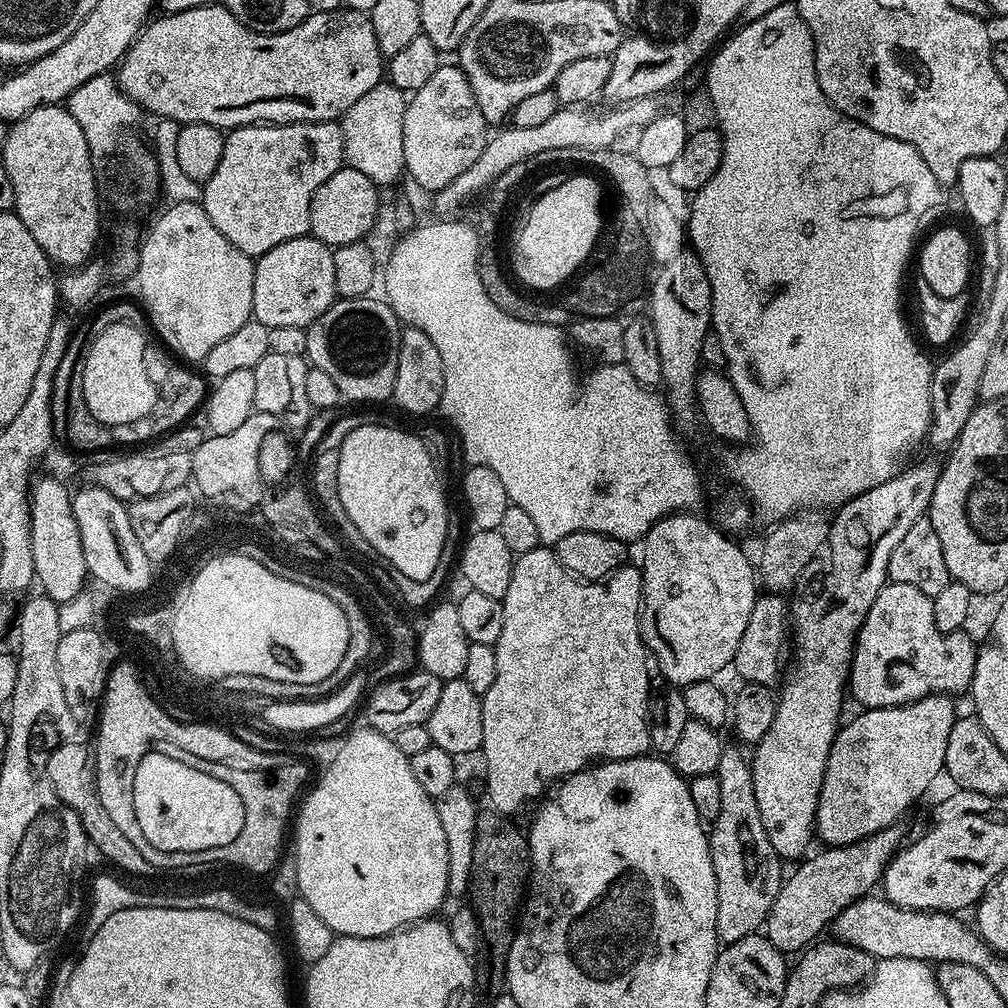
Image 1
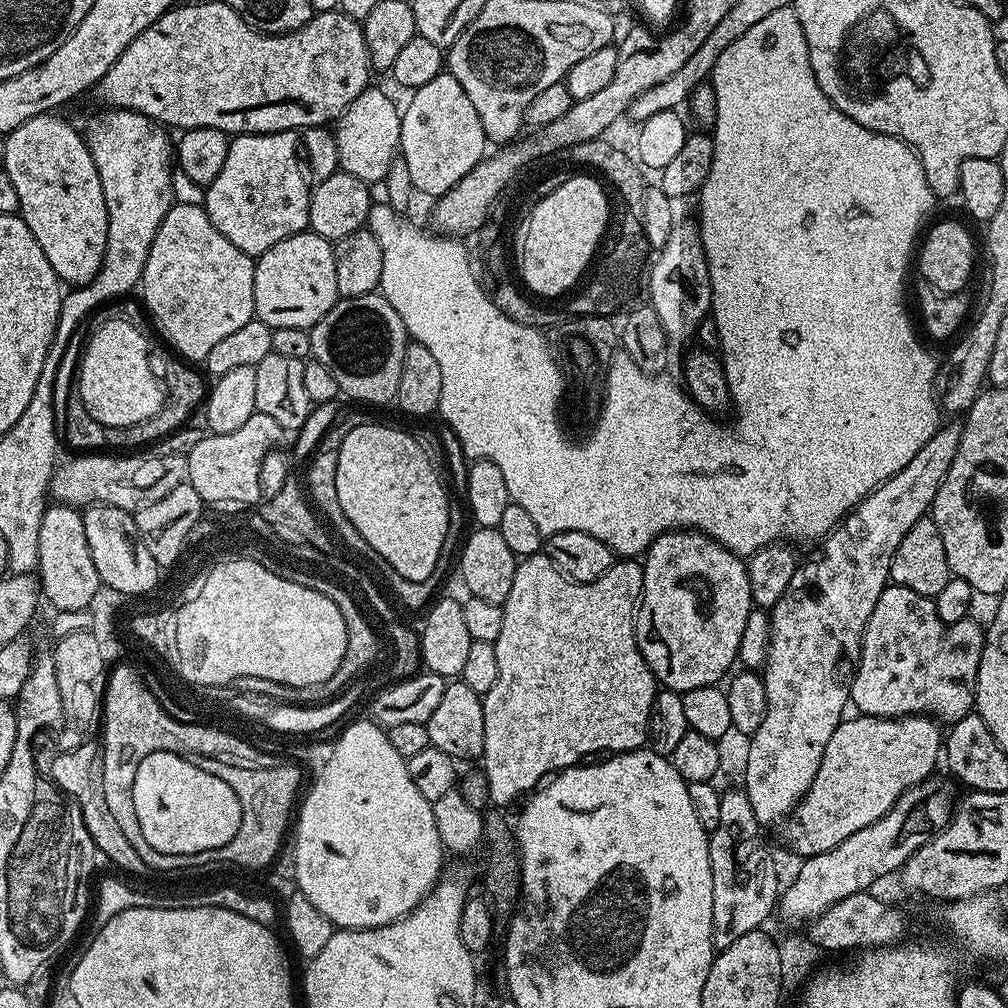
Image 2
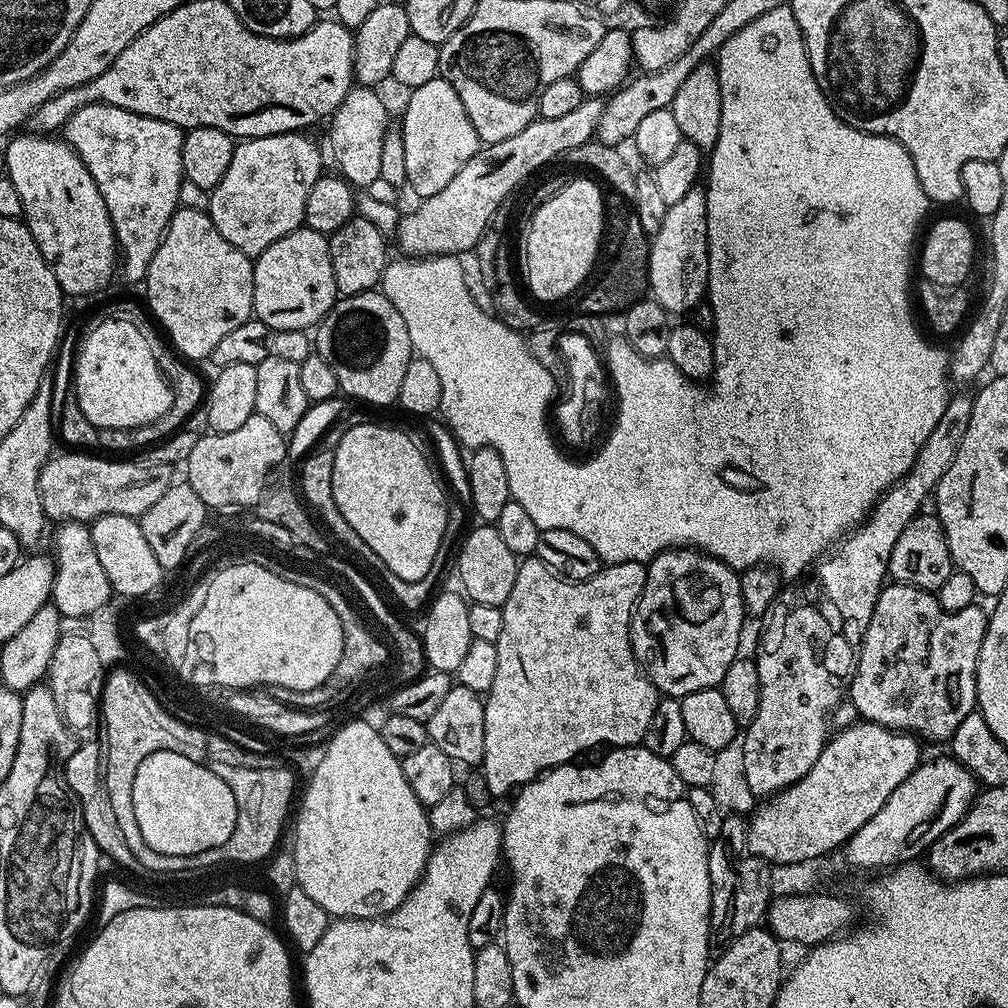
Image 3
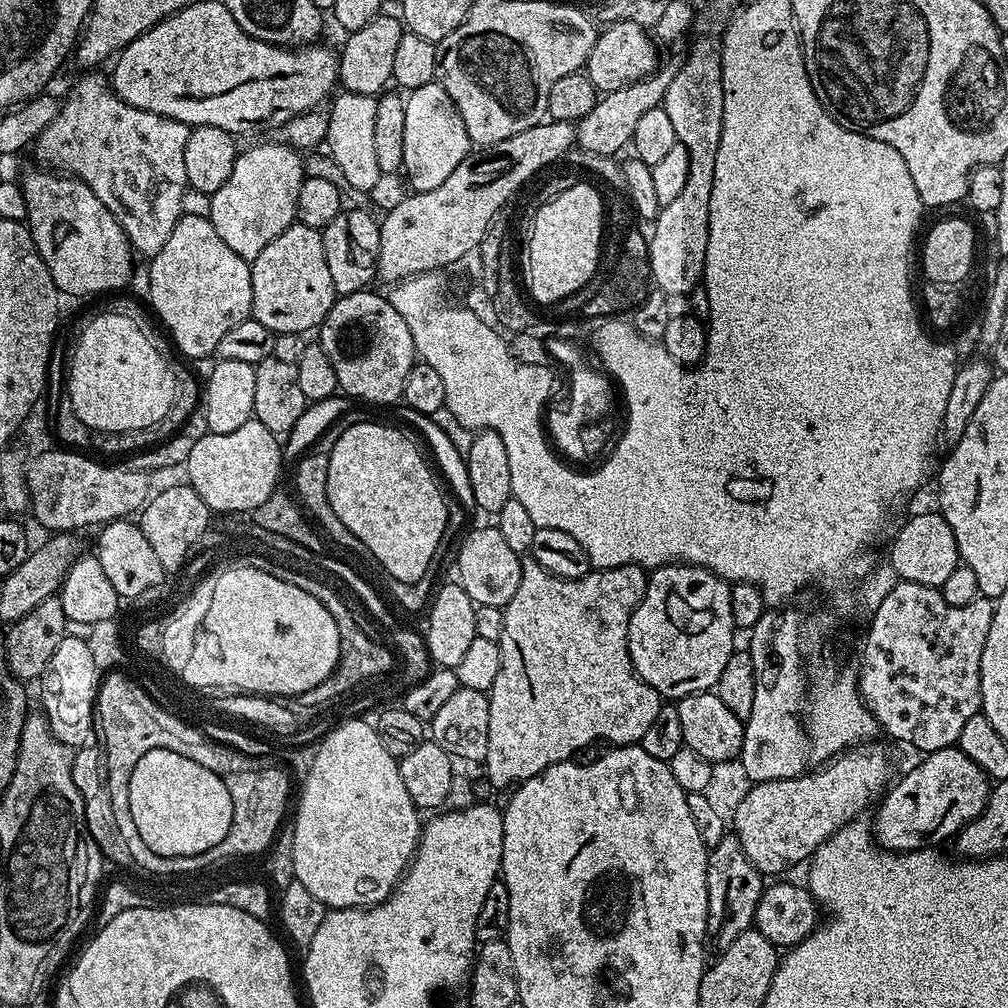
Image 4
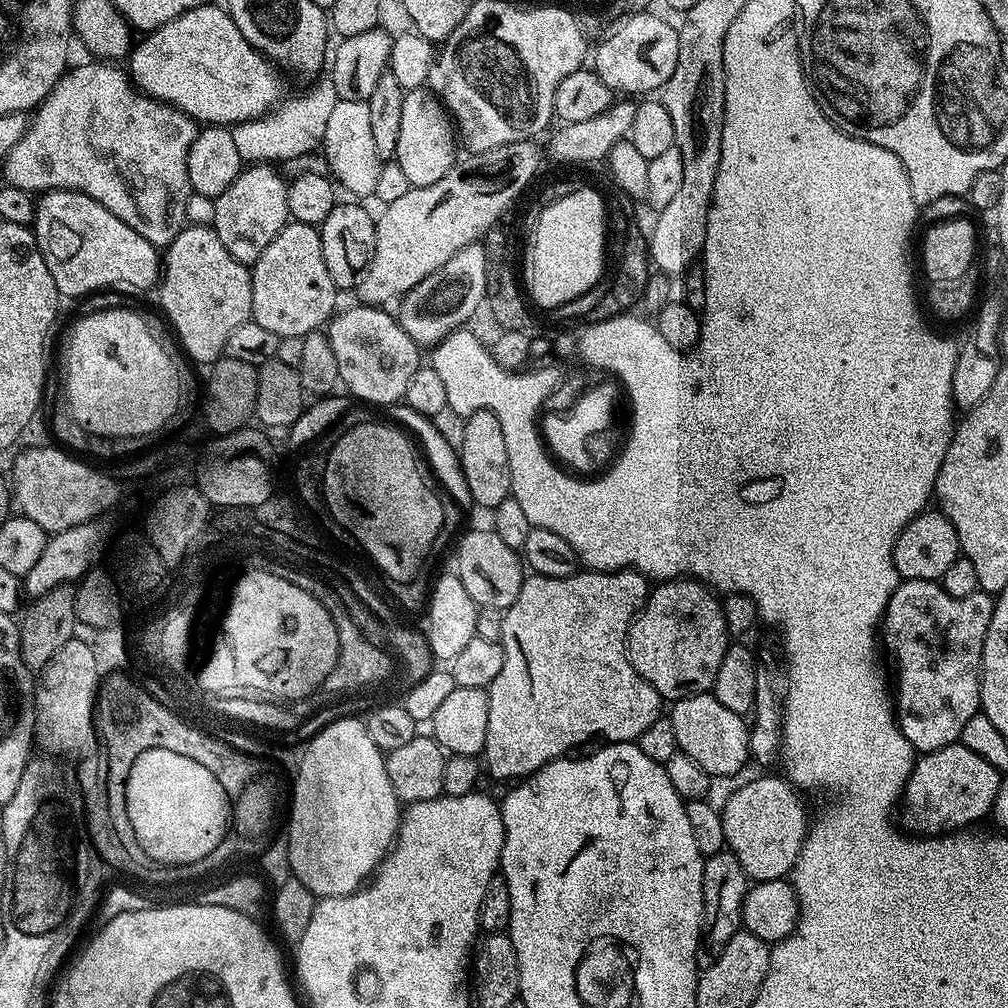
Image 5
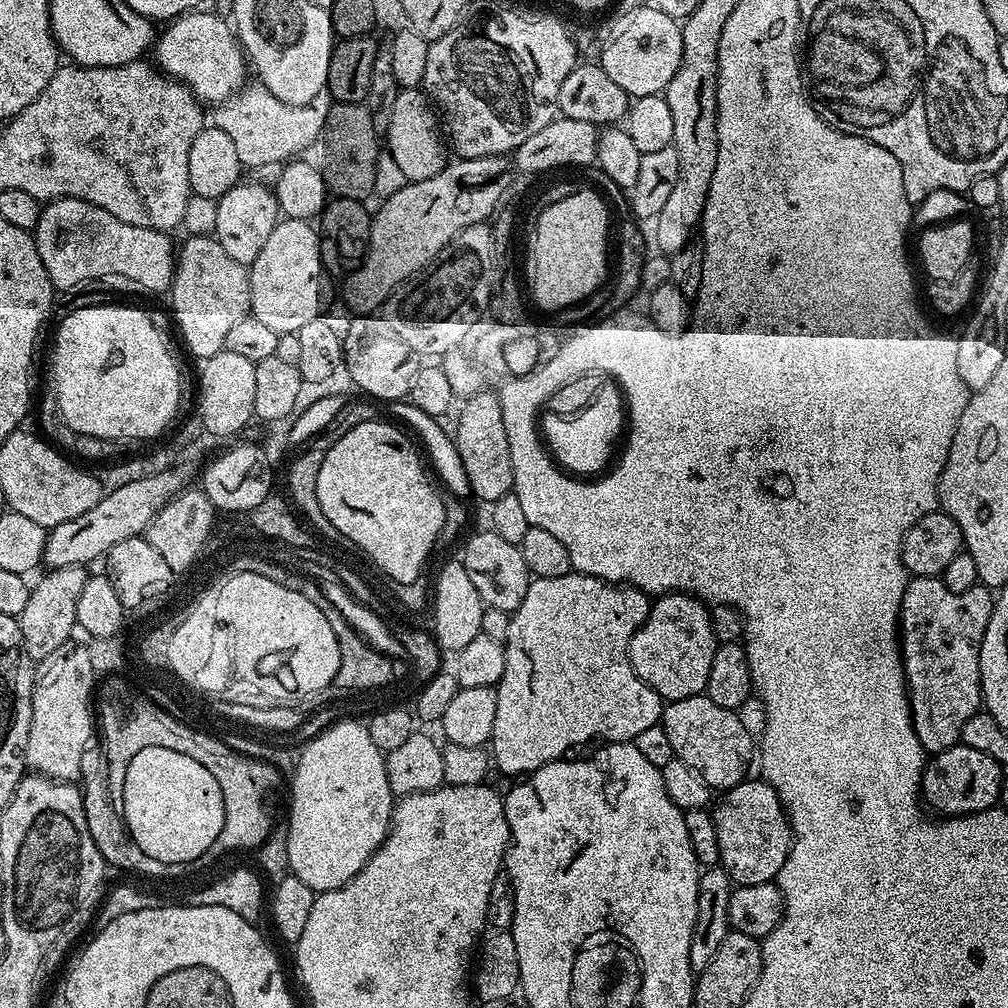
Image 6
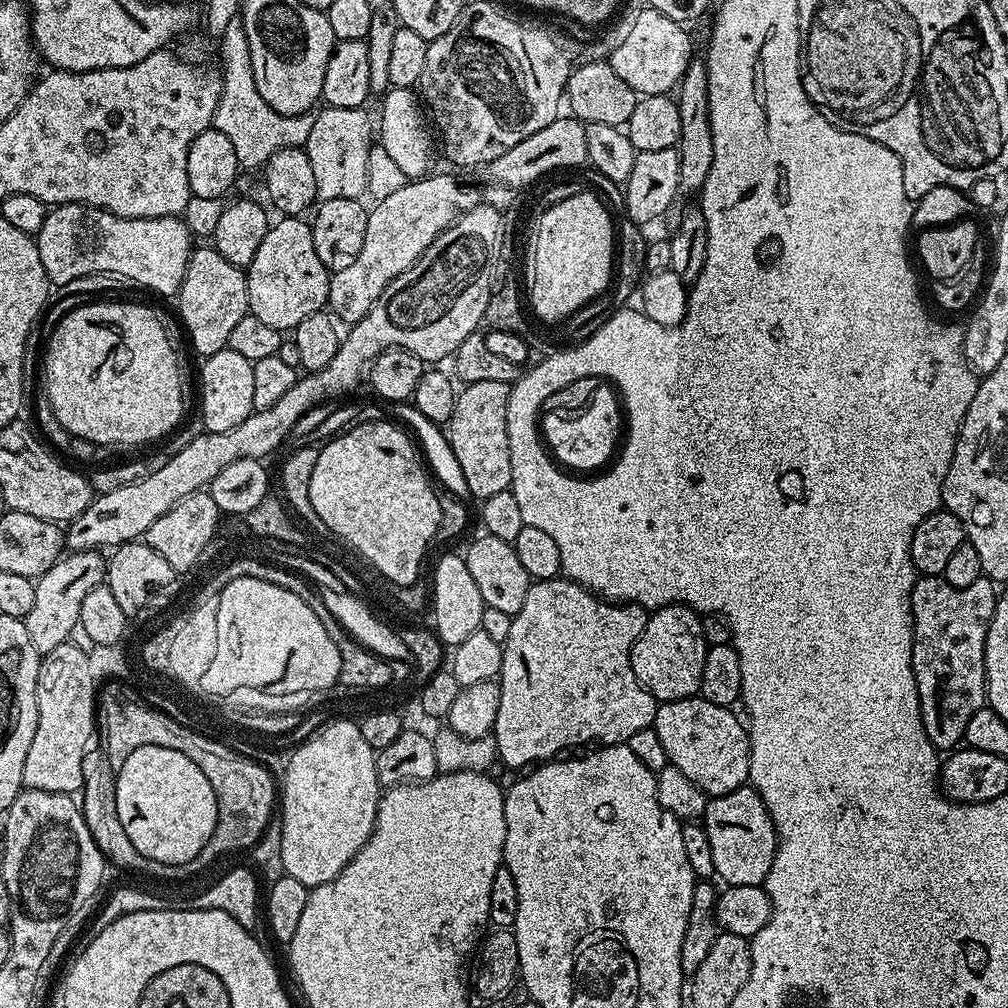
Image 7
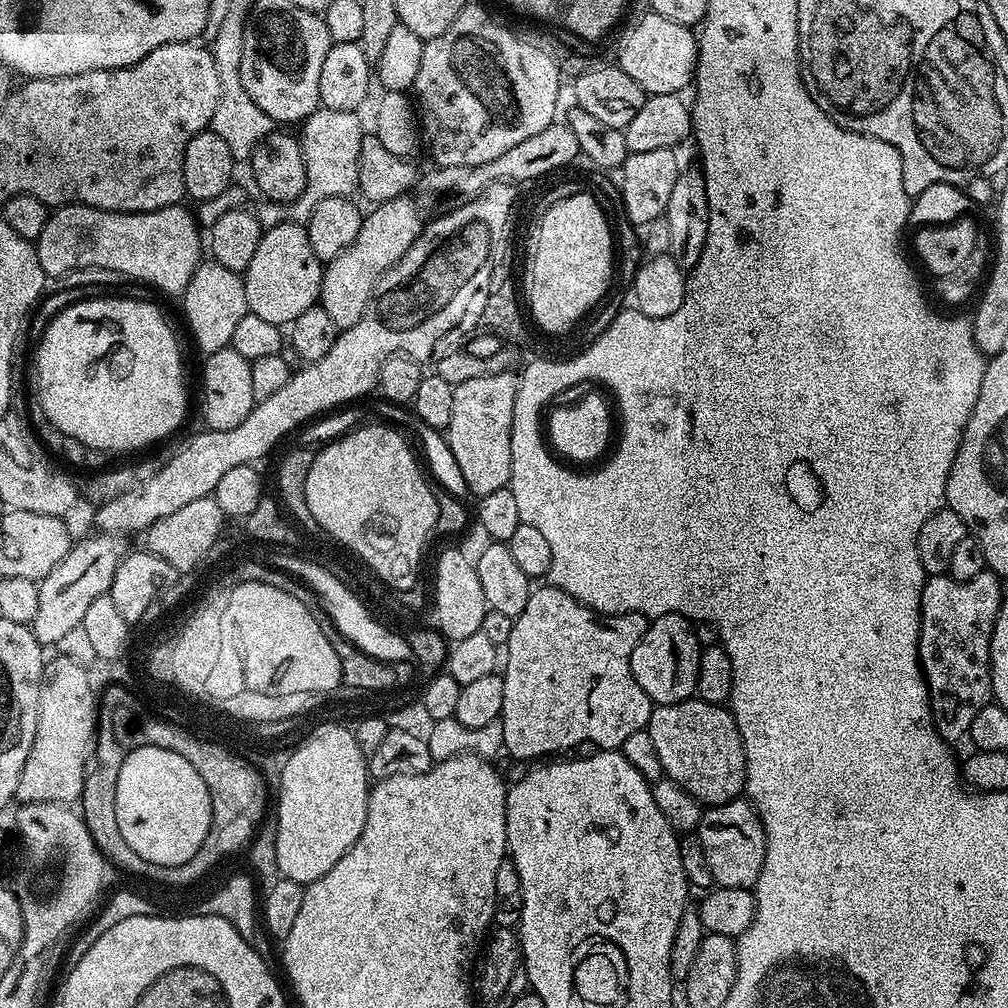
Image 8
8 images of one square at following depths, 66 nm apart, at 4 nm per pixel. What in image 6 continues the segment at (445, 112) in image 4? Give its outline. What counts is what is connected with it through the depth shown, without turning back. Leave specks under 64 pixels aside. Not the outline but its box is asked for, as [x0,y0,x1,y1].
[386,88,446,182]

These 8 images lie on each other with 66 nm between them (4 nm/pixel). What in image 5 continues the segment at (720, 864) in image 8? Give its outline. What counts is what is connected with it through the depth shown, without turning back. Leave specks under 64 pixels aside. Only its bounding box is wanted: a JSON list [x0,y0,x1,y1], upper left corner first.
[720,775,810,881]

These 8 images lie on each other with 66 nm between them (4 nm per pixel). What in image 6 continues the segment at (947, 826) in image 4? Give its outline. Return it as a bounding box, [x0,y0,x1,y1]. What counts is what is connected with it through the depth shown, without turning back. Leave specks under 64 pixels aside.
[920,744,1006,816]

